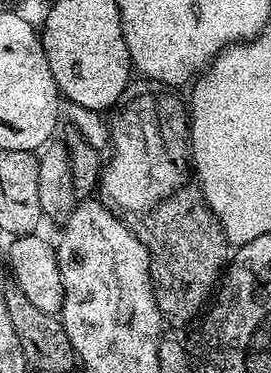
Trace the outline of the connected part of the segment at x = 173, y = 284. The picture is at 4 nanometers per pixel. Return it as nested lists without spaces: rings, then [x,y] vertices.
[[[193,158],[169,160],[179,170],[179,182],[151,206],[127,208],[119,204],[109,190],[101,190],[101,198],[127,225],[129,232],[145,244],[151,257],[151,283],[155,289],[157,308],[163,314],[164,323],[171,327],[183,326],[191,321],[194,323],[200,317],[229,261],[229,243],[221,224],[215,219],[215,213],[203,199],[203,191],[193,173]]]

